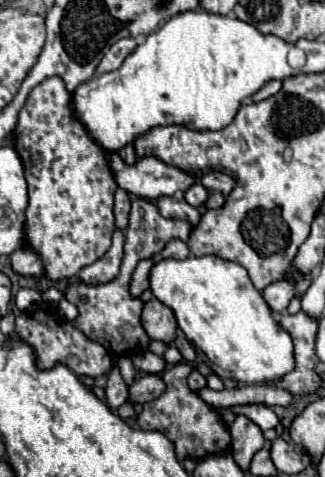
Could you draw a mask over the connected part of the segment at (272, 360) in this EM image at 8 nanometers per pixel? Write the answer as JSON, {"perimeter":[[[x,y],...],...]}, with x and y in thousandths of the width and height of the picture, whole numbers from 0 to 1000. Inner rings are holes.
{"perimeter":[[[578,537],[572,545],[492,545],[468,562],[462,608],[542,658],[554,692],[622,734],[640,767],[677,792],[757,805],[855,801],[905,776],[898,704],[837,667],[837,650],[788,608],[745,558],[671,537]]]}

